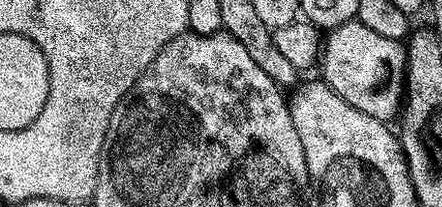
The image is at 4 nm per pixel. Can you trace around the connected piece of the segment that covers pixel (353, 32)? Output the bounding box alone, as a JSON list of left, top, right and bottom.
[322,21,408,121]

